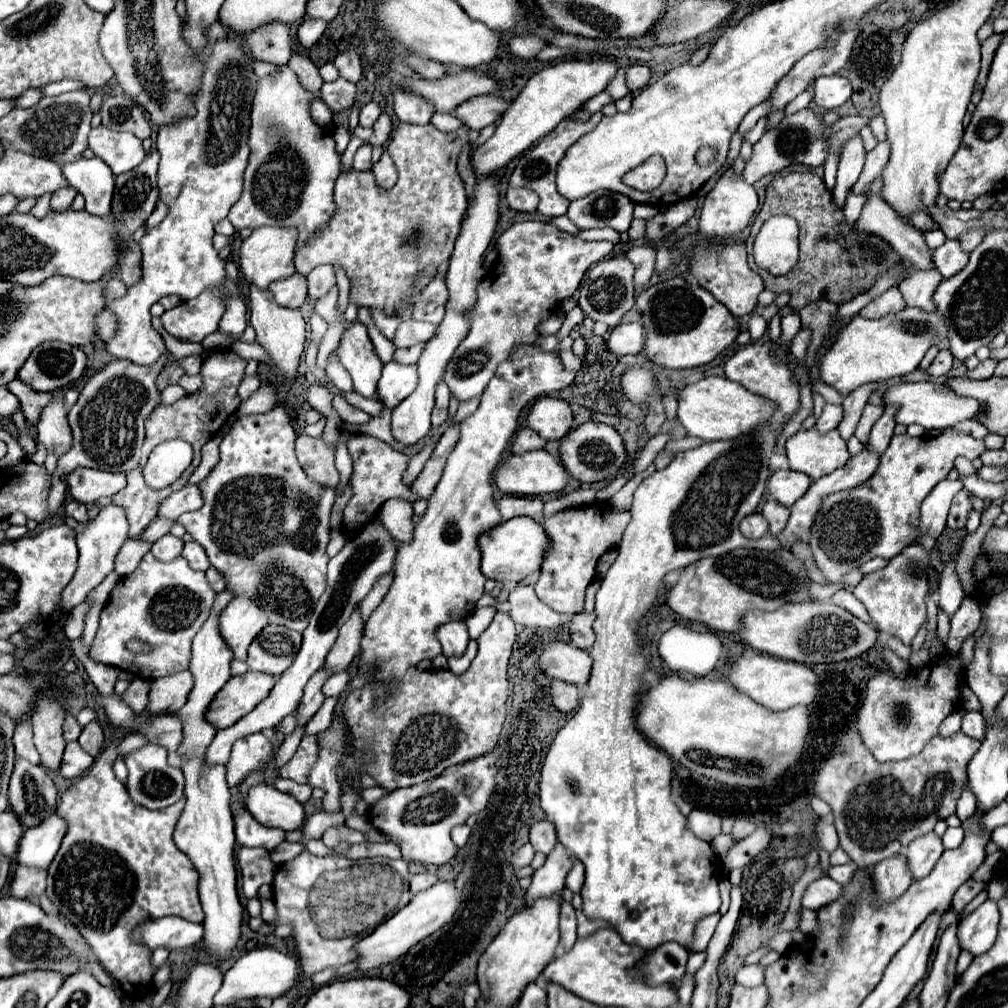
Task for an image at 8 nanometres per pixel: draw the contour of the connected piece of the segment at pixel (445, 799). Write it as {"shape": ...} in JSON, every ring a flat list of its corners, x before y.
{"shape":[[499,746,491,752,463,764,449,766,441,776,425,780,411,788,397,788,367,812,369,822,385,834,389,842,401,848,403,860,423,864,447,864,455,854,457,846,451,840,451,830,463,826,469,816,479,814,495,792,495,776,499,772]]}

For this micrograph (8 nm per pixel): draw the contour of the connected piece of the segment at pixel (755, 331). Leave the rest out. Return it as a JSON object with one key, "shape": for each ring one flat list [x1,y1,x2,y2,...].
{"shape":[[754,314,748,322,748,331,753,342,756,342,767,330,767,322,759,315]]}

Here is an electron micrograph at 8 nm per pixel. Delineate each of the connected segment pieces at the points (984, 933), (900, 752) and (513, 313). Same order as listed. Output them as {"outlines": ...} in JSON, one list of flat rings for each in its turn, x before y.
{"outlines":[[[985,900,977,910,959,922,959,944,963,950,979,956,993,946,997,936,999,910,993,900]],[[951,656,945,666,927,666,911,672,907,678,897,678,893,672,881,672,867,684,867,698,859,710,857,726,863,744,871,750,875,760,891,762,905,760,923,750,923,746,937,736,939,724,957,708,959,682,963,668,959,656]],[[547,222,509,226,499,238,497,264,479,284,479,300,471,312,471,330,447,364,443,380,449,384,451,394,461,402,479,396,509,352,519,344,533,344,539,338,539,324,555,314,565,298,573,296,585,270,609,256,611,250,611,242,587,242]]]}

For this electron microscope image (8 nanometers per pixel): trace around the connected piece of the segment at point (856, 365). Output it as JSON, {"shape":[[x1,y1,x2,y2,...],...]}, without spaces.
{"shape":[[905,308,877,320,853,316,853,320,841,328,835,342,821,356,821,380,847,396,863,384,905,376,917,370,925,352,931,346,947,344,947,338,949,326,937,310,925,312,919,308]]}

